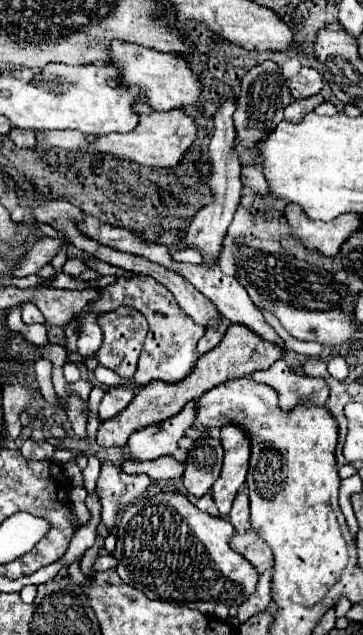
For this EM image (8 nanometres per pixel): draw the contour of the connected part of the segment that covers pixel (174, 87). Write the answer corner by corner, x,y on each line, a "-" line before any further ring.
113,41
111,59
113,59
111,65
121,71
119,81
123,81
123,85
139,85
141,101
149,103
151,107
157,107
157,111
169,111
169,109
179,109
179,107
191,105
201,95
199,77
193,73
193,69
181,55
161,53
161,51
153,51
147,47
129,45
123,41

